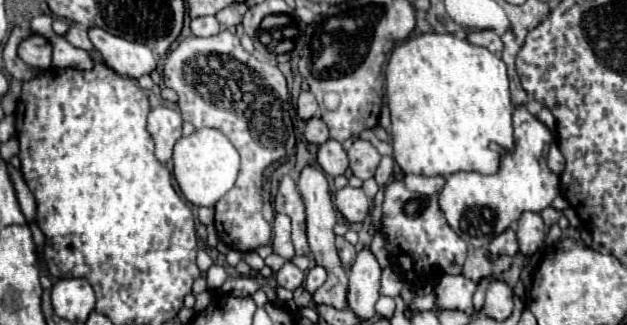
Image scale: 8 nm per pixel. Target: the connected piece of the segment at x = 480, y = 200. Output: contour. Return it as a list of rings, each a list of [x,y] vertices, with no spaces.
[[[525,104],[515,106],[513,110],[513,126],[515,126],[515,146],[511,150],[501,148],[501,166],[495,174],[479,174],[479,172],[455,172],[447,176],[447,184],[439,194],[439,206],[449,222],[449,226],[471,246],[471,248],[487,248],[493,236],[499,236],[505,228],[519,220],[521,212],[543,212],[551,206],[553,198],[559,194],[559,176],[547,168],[547,152],[553,144],[553,132],[533,116]]]

